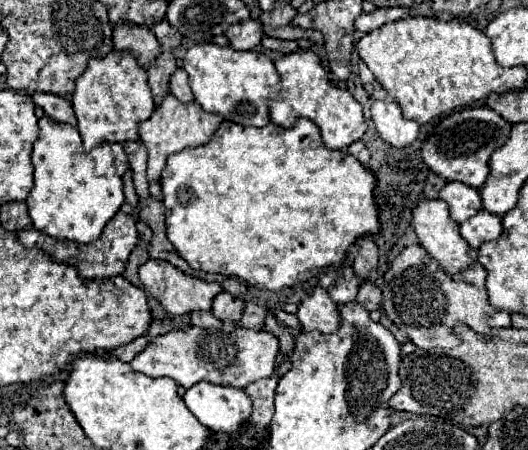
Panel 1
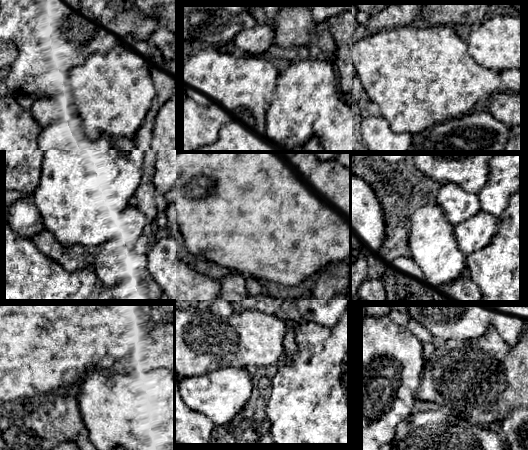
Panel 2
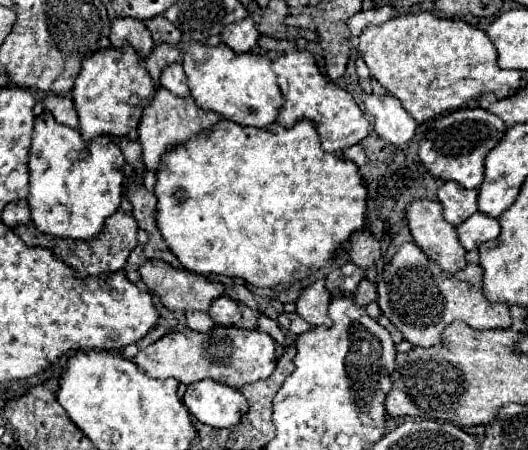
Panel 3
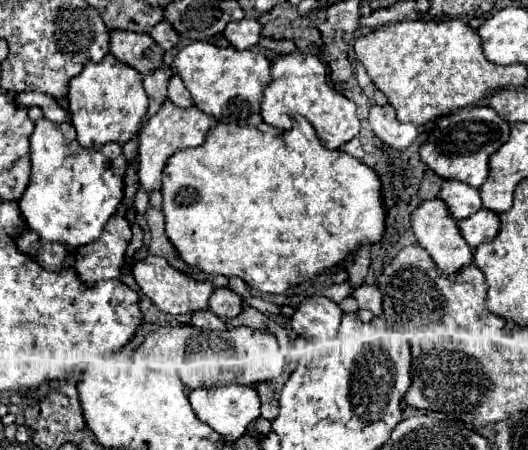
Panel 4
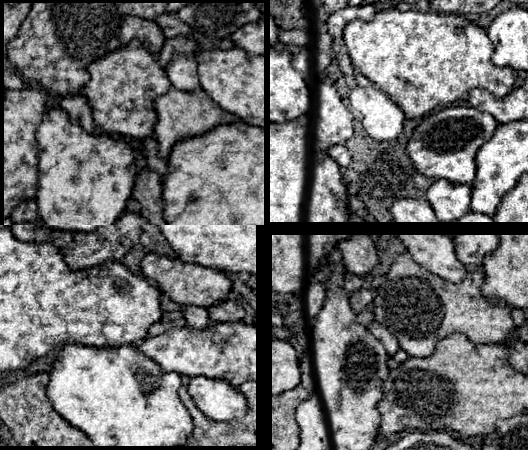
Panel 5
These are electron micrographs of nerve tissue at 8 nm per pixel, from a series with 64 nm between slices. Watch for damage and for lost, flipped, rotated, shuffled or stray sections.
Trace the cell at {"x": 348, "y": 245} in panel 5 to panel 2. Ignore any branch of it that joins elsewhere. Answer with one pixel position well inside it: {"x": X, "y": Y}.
{"x": 356, "y": 272}

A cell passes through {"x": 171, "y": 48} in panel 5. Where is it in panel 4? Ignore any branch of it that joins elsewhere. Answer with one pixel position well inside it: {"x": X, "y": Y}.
{"x": 156, "y": 84}

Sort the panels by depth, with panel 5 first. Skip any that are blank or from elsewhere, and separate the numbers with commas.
5, 3, 1, 4, 2

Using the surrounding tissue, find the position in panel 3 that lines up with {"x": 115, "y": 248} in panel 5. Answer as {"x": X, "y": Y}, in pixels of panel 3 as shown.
{"x": 115, "y": 253}

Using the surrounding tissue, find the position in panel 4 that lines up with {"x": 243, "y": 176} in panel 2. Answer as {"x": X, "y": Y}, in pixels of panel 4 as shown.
{"x": 236, "y": 188}

